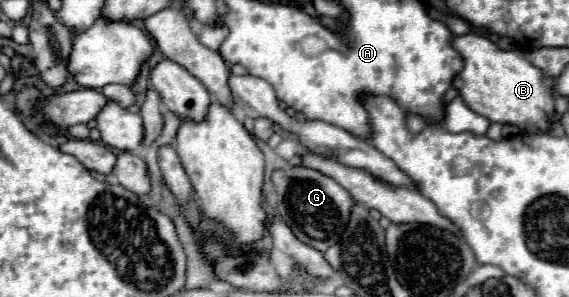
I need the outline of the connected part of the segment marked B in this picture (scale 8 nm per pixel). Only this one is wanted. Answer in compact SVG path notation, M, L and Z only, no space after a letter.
M465 33L451 39L453 49L463 57L463 69L455 75L453 87L469 109L487 117L491 123L515 123L521 131L547 131L549 115L553 113L551 85L543 73L523 57L521 51L503 51L491 39Z

